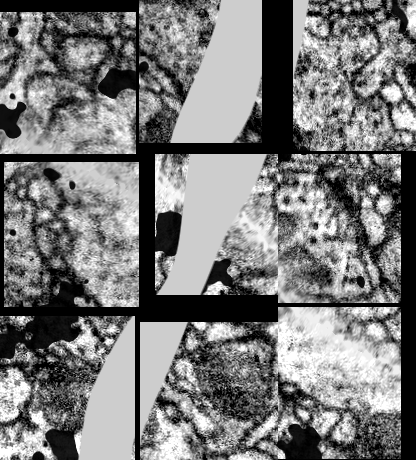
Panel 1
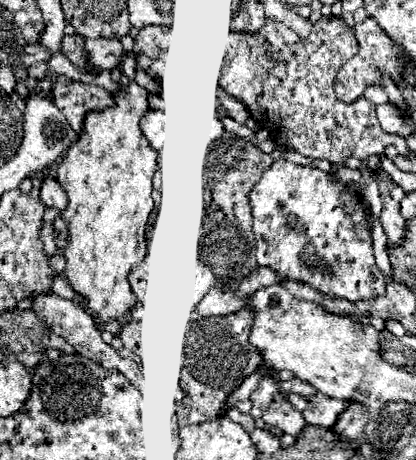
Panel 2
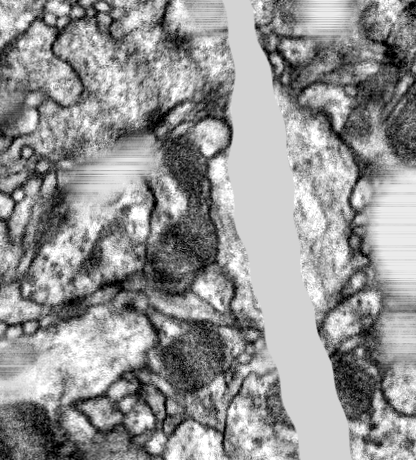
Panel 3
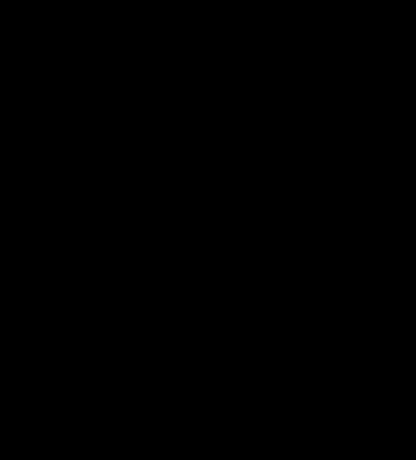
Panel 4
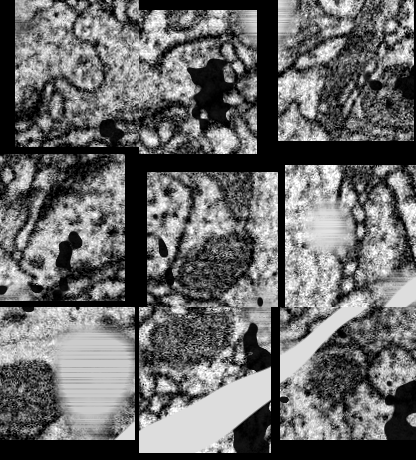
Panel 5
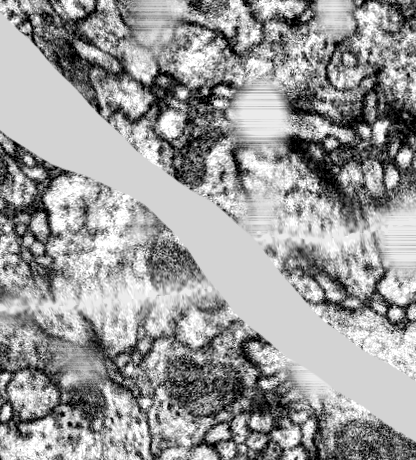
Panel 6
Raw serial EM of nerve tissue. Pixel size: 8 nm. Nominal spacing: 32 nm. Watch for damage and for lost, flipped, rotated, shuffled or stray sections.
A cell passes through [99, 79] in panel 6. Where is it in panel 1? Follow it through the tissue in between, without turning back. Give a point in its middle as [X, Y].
[46, 93]

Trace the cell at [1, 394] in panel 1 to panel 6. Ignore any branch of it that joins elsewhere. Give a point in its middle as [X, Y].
[33, 396]

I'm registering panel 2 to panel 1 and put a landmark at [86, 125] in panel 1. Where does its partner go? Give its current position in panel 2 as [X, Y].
[106, 127]

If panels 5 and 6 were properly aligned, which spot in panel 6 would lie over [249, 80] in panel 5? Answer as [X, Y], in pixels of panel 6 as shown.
[145, 61]

